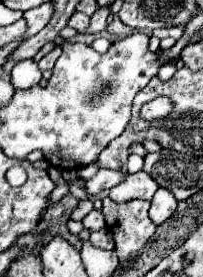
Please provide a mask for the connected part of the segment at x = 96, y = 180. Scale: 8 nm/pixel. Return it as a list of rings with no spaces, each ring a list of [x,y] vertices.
[[[97,170],[97,174],[93,178],[85,180],[85,192],[87,192],[87,196],[97,196],[99,192],[117,186],[123,178],[125,178],[125,174],[121,174],[121,172]]]

